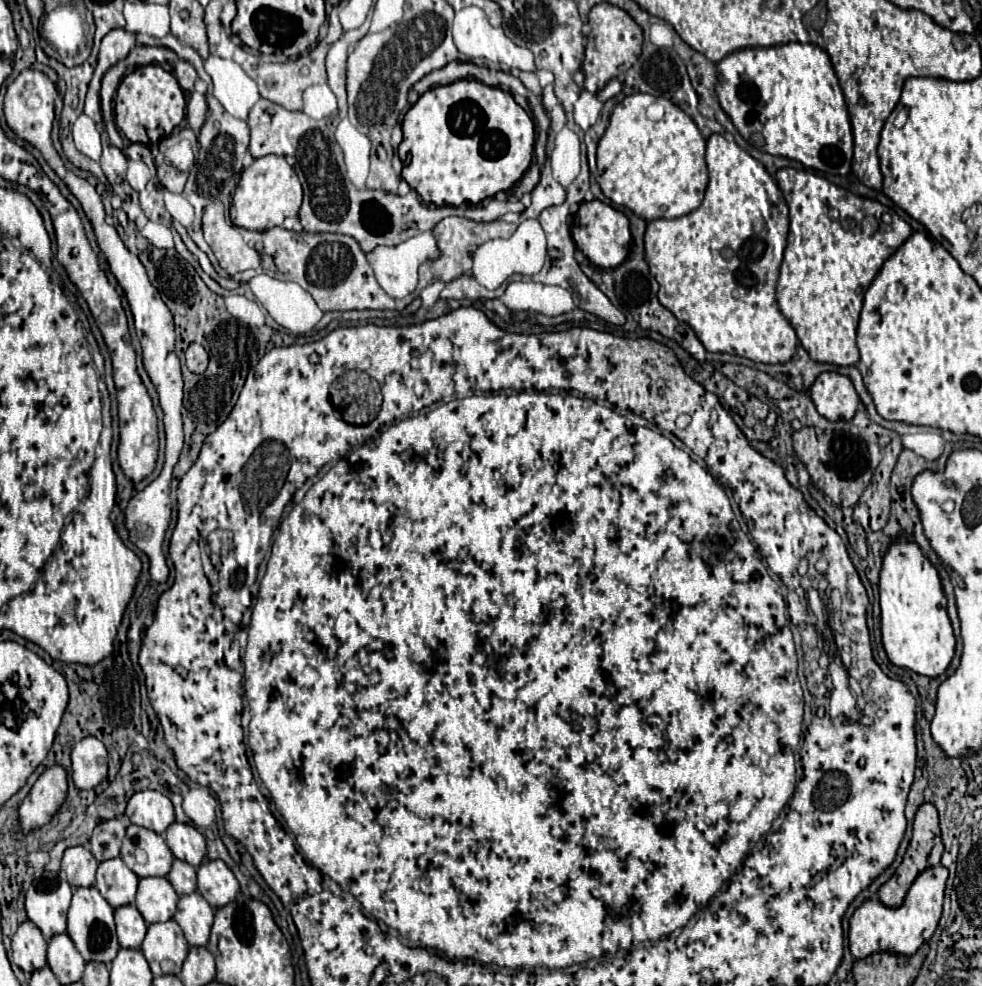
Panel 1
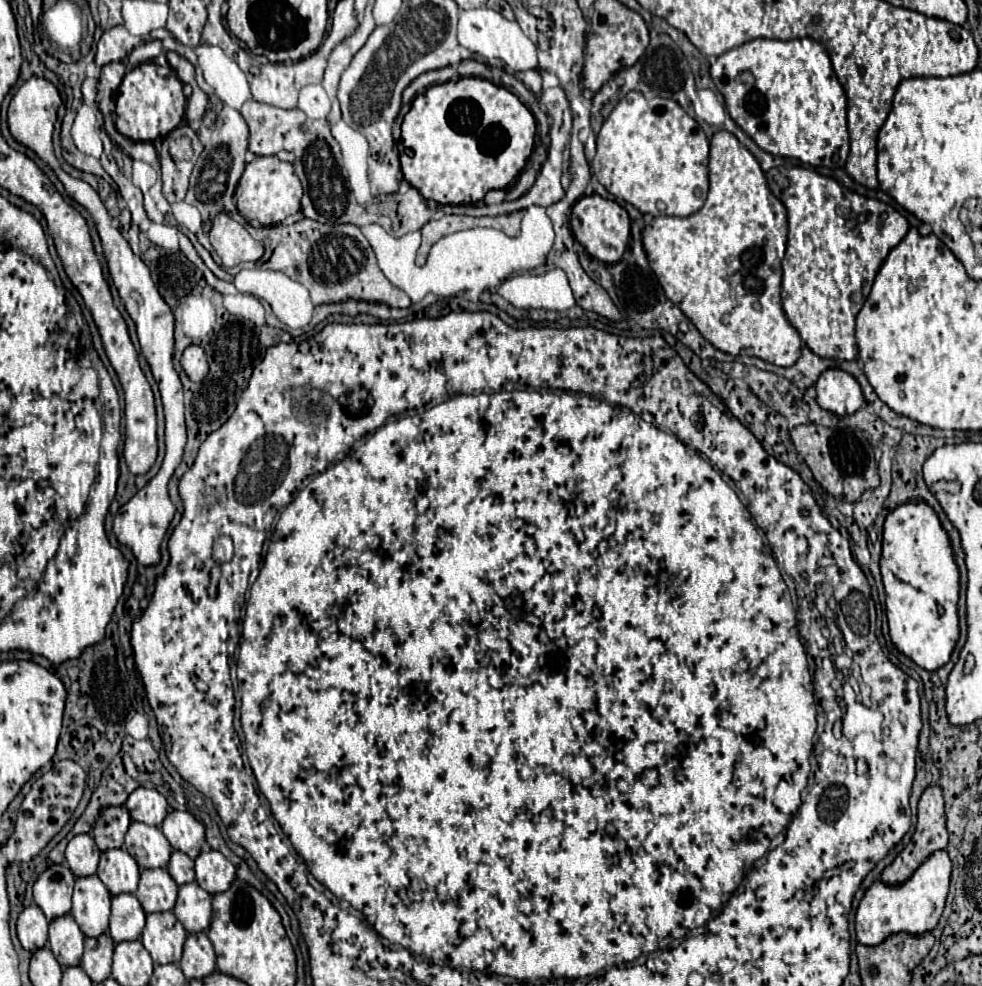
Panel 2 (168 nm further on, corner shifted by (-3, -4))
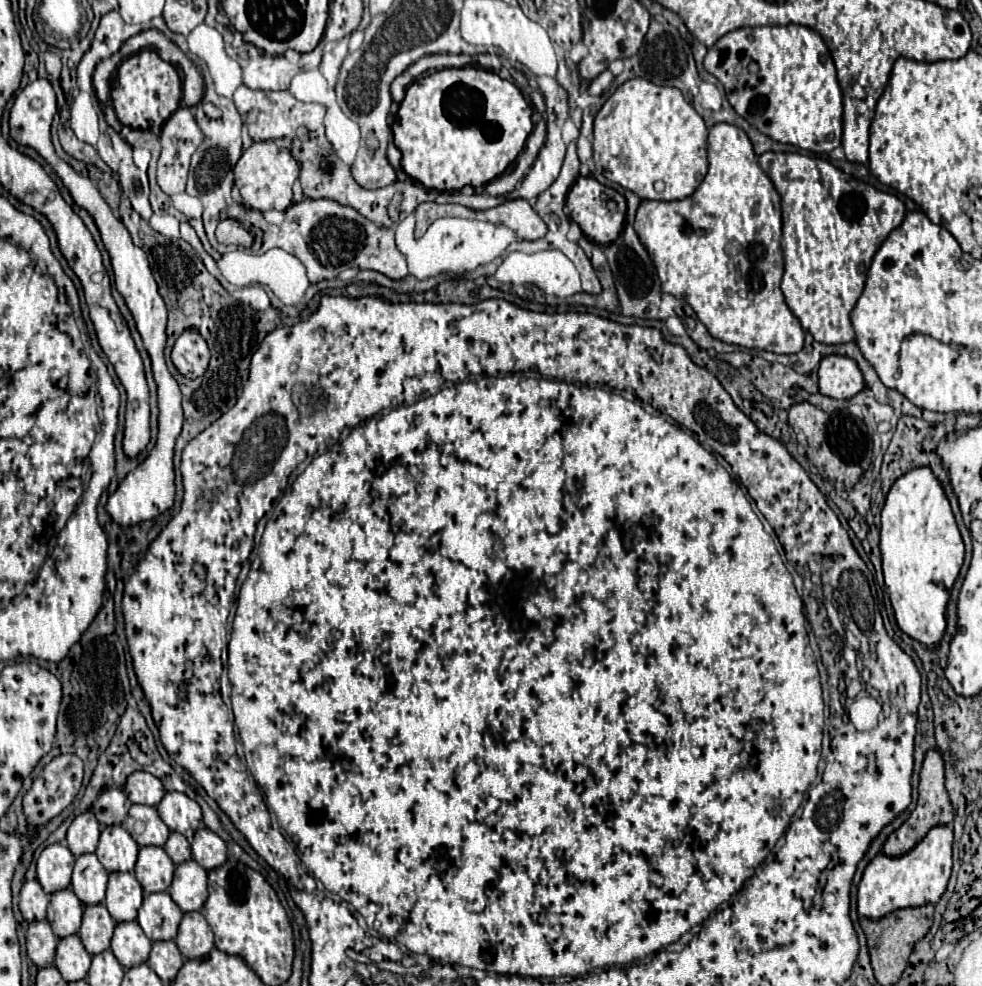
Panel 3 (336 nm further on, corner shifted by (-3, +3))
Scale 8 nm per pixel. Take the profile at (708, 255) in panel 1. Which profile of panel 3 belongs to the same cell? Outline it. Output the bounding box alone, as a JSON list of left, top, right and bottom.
[634,122,804,354]

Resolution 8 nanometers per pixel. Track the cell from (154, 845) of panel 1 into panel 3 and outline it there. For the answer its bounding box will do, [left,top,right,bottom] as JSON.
[122,804,170,848]

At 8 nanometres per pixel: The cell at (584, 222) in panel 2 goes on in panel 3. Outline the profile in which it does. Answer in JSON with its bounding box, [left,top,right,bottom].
[566,176,626,244]

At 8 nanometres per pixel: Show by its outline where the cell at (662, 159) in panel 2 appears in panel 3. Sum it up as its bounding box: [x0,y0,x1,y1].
[593,78,708,200]

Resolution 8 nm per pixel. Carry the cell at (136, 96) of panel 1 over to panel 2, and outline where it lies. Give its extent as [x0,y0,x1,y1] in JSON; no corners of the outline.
[116,63,186,141]

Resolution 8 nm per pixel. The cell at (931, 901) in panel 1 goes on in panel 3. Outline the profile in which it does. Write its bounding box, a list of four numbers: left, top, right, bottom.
[858,828,952,920]

